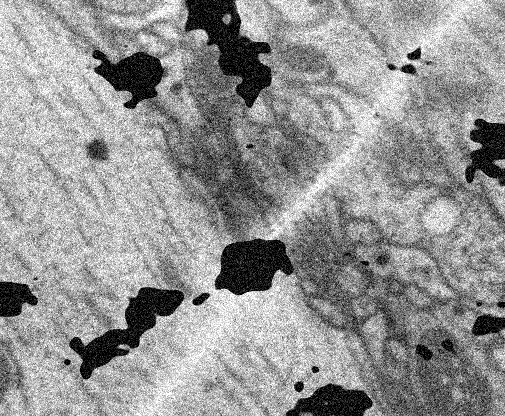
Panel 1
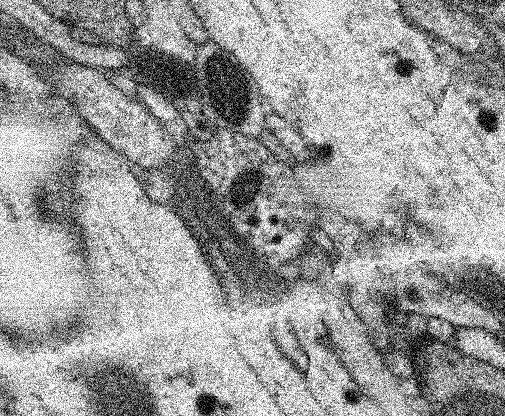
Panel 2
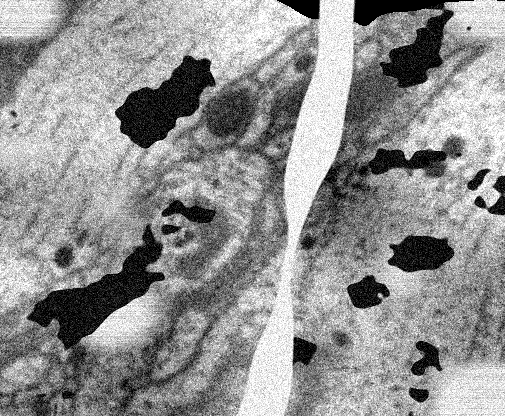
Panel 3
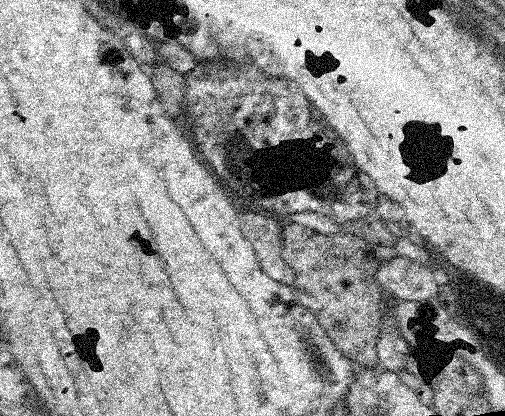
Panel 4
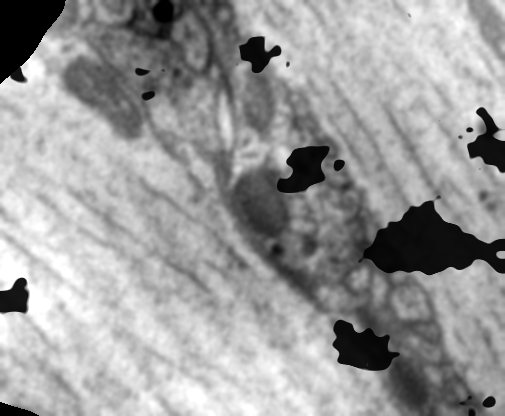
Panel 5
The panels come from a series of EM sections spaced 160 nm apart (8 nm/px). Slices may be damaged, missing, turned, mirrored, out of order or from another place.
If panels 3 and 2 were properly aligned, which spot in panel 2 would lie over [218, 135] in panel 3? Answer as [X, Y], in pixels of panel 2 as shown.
[234, 112]

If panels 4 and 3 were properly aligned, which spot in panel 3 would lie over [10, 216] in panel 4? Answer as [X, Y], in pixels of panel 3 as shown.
[470, 314]

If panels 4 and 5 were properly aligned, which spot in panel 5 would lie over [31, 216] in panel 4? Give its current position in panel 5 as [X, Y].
[166, 402]

